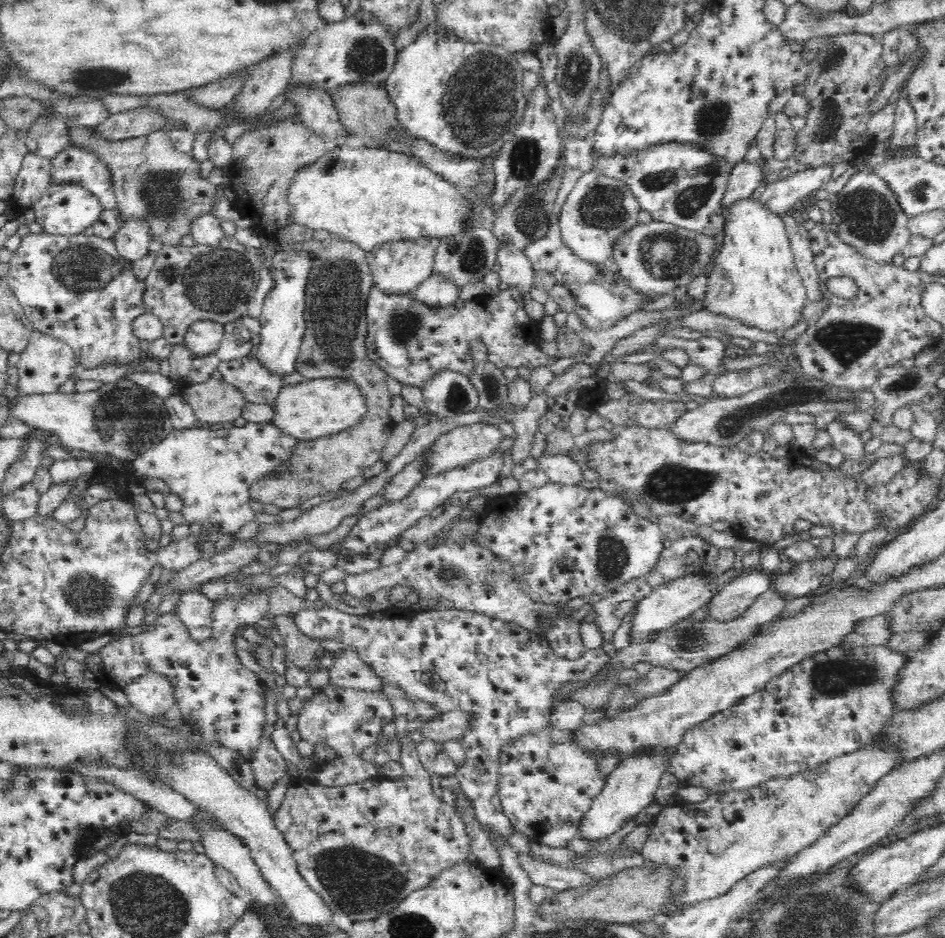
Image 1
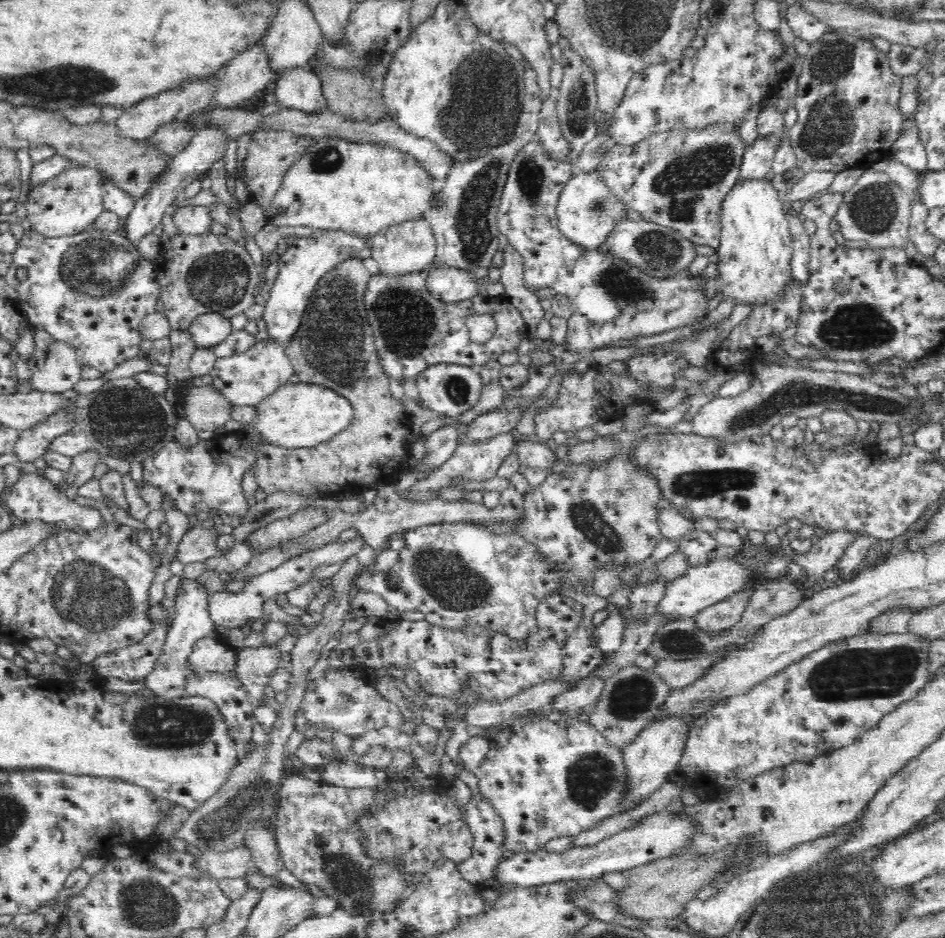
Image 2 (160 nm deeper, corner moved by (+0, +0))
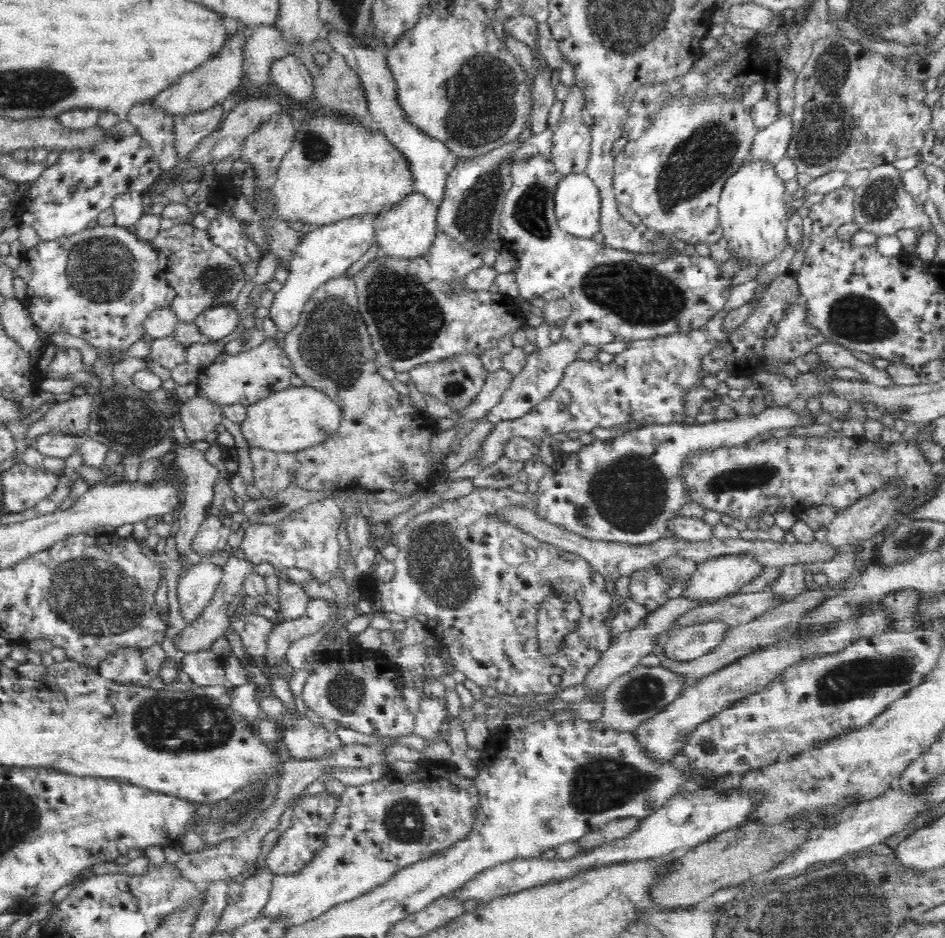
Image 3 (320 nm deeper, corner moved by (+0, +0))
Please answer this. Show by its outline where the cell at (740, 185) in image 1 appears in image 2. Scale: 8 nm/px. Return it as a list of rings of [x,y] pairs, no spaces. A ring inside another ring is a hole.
[[[776,134],[776,136],[768,136],[768,138],[758,137],[746,147],[741,158],[737,182],[758,180],[770,172],[780,135]]]

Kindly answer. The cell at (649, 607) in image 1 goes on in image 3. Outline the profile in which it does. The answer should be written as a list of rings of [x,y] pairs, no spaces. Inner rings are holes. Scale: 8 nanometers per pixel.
[[[730,554],[699,563],[692,576],[687,580],[681,597],[698,604],[713,603],[734,596],[750,584],[763,570],[749,554]]]

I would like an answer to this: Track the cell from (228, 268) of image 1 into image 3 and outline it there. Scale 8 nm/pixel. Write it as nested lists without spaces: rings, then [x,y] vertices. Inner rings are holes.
[[[178,225],[162,230],[153,241],[159,266],[170,288],[176,291],[171,309],[178,322],[192,324],[198,315],[216,304],[232,307],[246,284],[245,266],[218,245],[214,245],[206,231],[191,225]]]

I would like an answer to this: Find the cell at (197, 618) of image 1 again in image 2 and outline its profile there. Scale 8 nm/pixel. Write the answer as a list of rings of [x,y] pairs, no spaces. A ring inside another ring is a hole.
[[[212,632],[194,643],[188,662],[194,672],[234,672],[238,664],[238,650]]]

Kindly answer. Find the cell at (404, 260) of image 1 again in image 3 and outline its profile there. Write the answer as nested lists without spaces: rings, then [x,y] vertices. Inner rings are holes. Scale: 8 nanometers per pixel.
[[[412,193],[404,203],[374,219],[375,243],[379,252],[390,259],[420,259],[431,252],[437,236],[437,207],[421,193]]]

